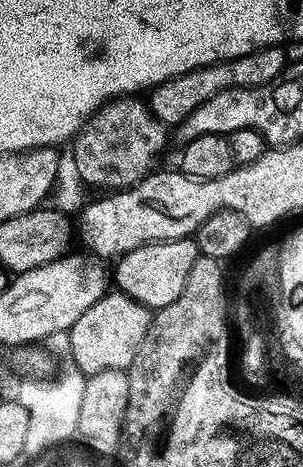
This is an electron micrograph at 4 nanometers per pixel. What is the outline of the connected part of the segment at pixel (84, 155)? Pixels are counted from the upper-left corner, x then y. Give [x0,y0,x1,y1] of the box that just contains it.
[72,97,166,185]

